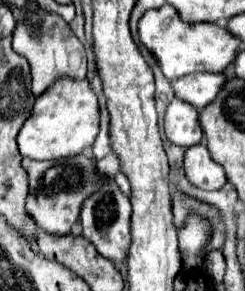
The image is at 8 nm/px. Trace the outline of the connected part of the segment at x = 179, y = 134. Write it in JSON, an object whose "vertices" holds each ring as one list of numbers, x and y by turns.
{"vertices":[[174,98,166,110,164,132,166,138,176,146,190,148,194,144,200,144,202,132,198,128,198,112,190,104]]}

